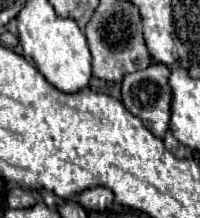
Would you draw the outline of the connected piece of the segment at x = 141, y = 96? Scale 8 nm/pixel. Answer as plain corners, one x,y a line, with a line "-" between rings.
148,66
146,70
132,72
122,82
122,104
138,116
144,126
158,138
168,130
168,104
170,92
164,66

